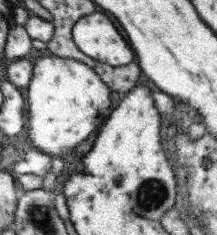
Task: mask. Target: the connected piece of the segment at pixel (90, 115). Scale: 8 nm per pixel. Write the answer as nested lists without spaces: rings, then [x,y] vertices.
[[[34,54],[31,59],[32,76],[25,91],[29,114],[25,131],[35,149],[50,157],[64,157],[107,119],[110,89],[80,61],[43,54]]]

